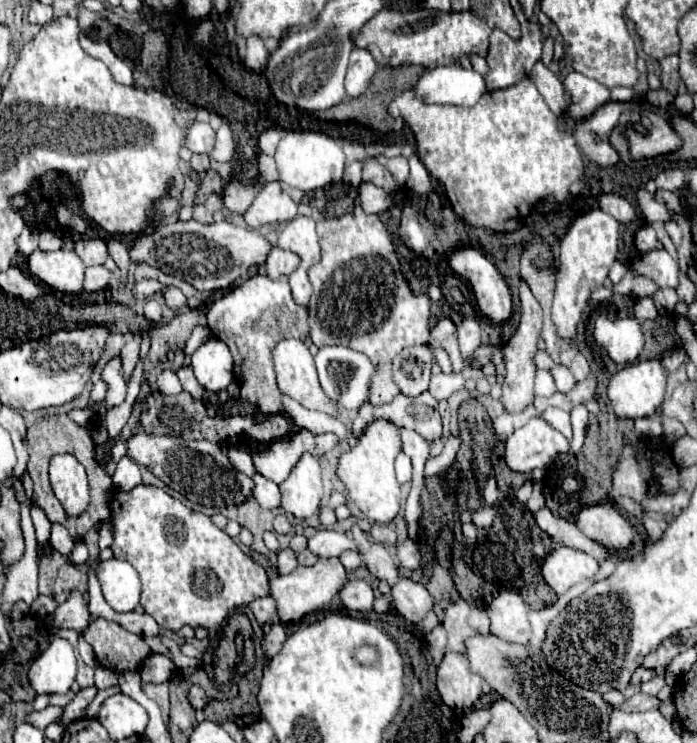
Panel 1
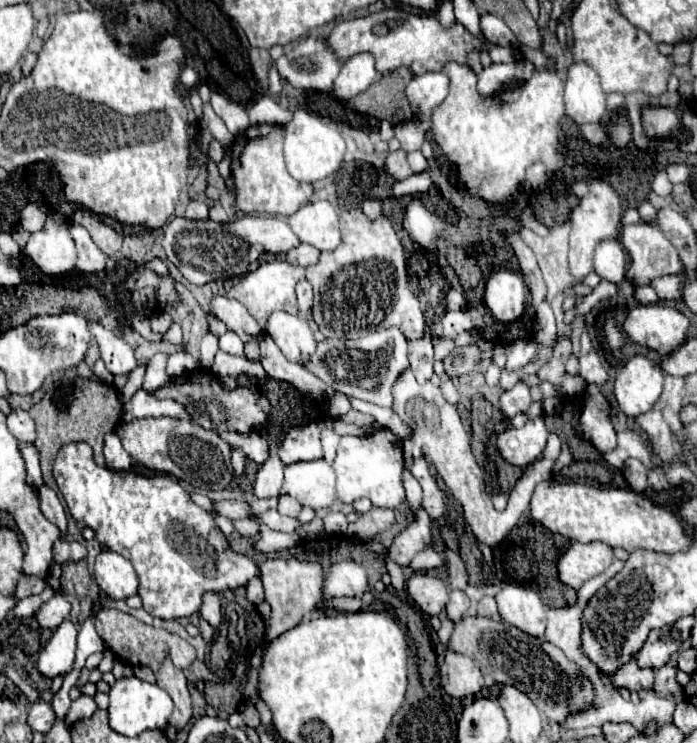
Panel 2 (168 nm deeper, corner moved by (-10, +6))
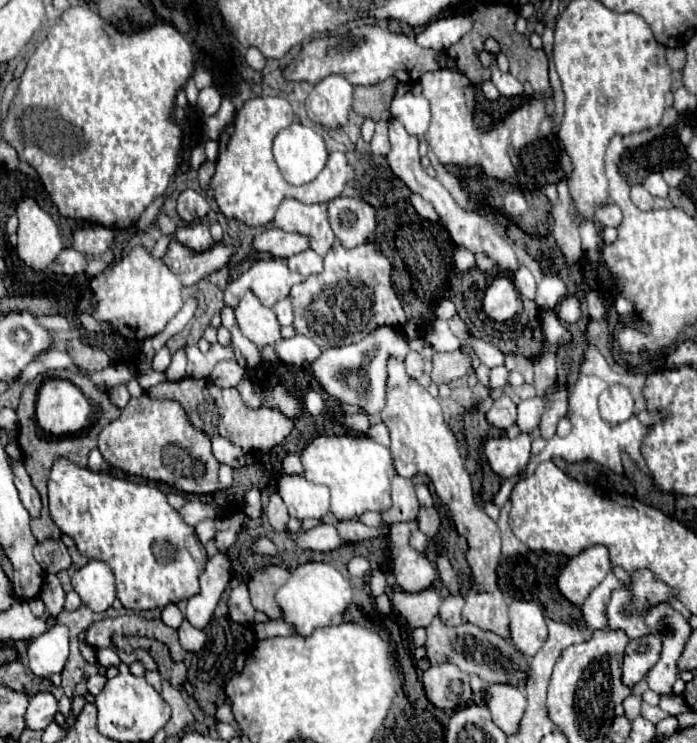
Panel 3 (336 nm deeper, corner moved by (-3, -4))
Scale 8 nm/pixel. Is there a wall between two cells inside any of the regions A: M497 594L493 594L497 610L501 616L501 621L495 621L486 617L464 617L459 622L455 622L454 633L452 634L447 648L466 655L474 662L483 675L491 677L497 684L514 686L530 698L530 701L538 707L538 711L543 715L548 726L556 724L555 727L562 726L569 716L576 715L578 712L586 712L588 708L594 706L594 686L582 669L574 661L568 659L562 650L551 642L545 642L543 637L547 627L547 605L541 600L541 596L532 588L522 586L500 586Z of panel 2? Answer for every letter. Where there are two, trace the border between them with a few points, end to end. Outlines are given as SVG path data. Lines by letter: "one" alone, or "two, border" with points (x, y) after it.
A: two, border (501, 621), (515, 625), (523, 631), (542, 639)

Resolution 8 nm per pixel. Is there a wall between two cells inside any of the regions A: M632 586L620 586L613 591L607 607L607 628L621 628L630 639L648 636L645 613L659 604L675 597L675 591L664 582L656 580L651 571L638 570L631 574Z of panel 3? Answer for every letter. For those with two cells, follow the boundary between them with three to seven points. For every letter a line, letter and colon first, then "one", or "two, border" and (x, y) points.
A: one

